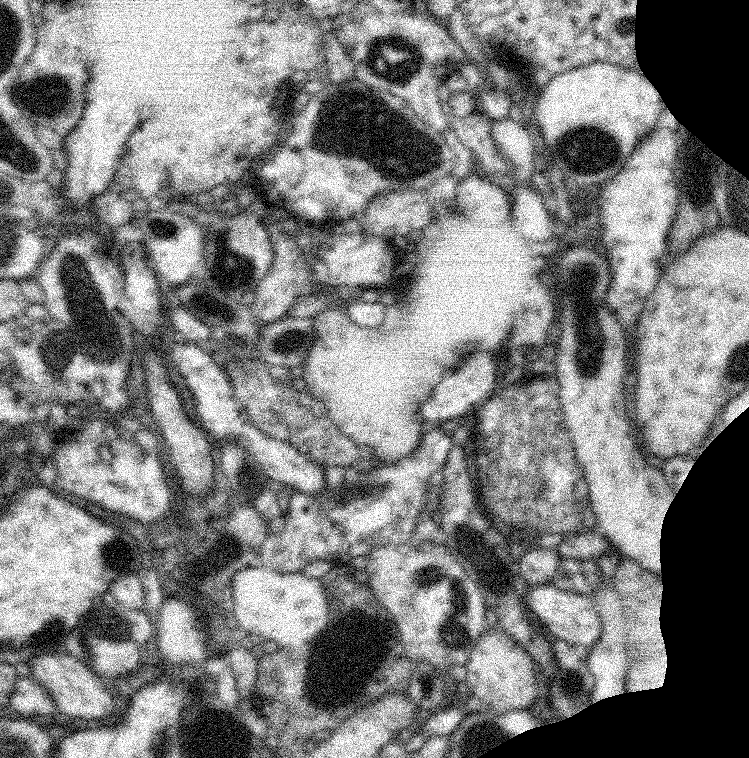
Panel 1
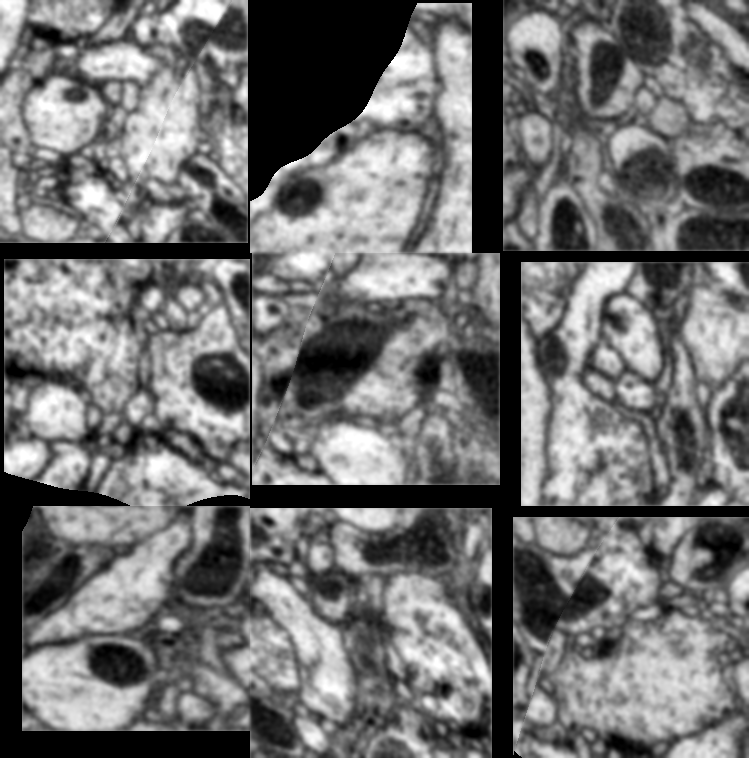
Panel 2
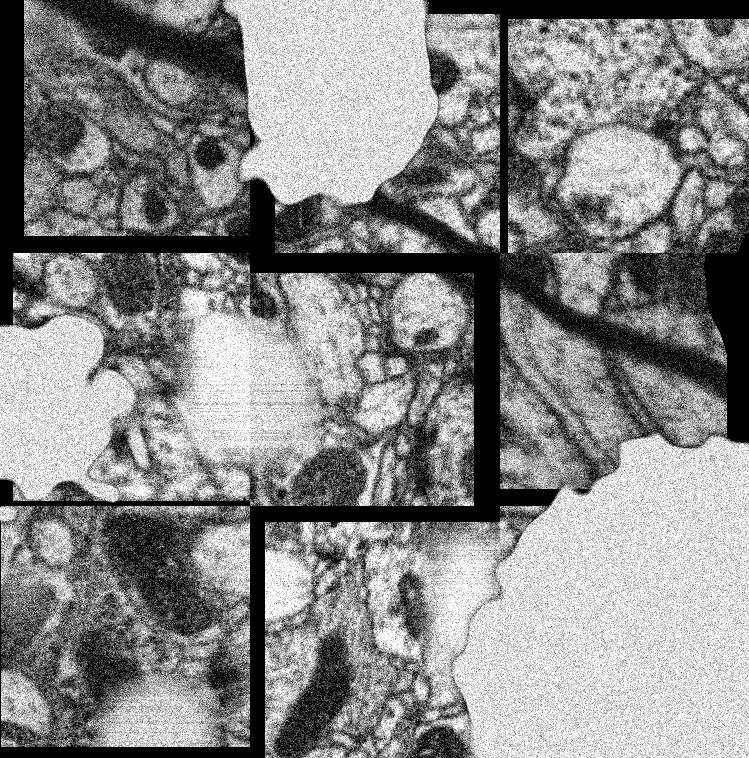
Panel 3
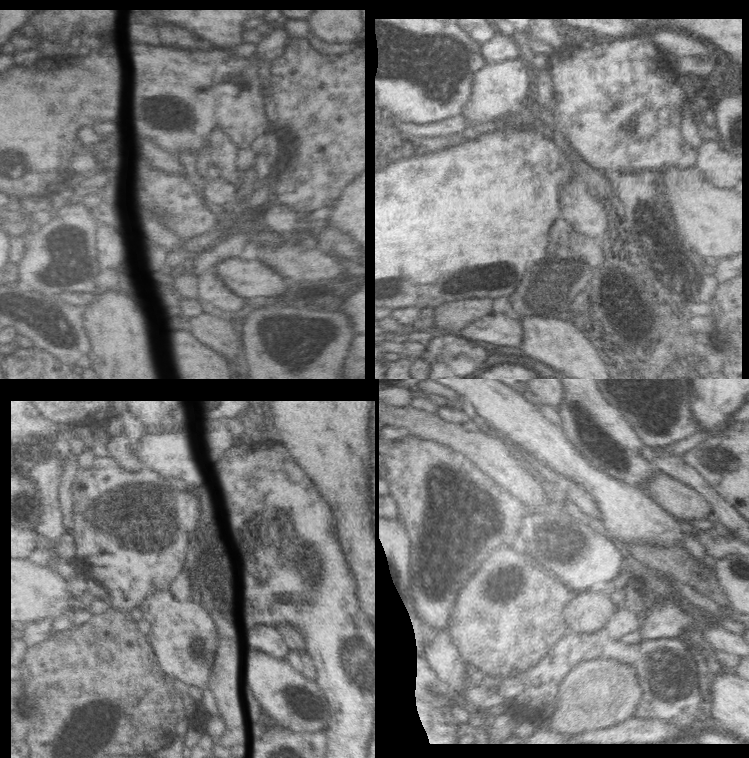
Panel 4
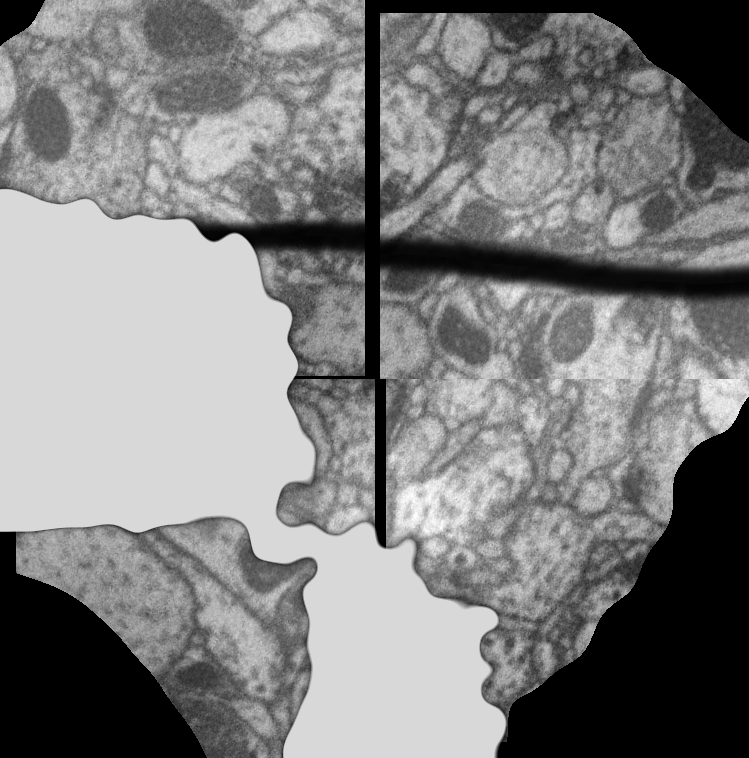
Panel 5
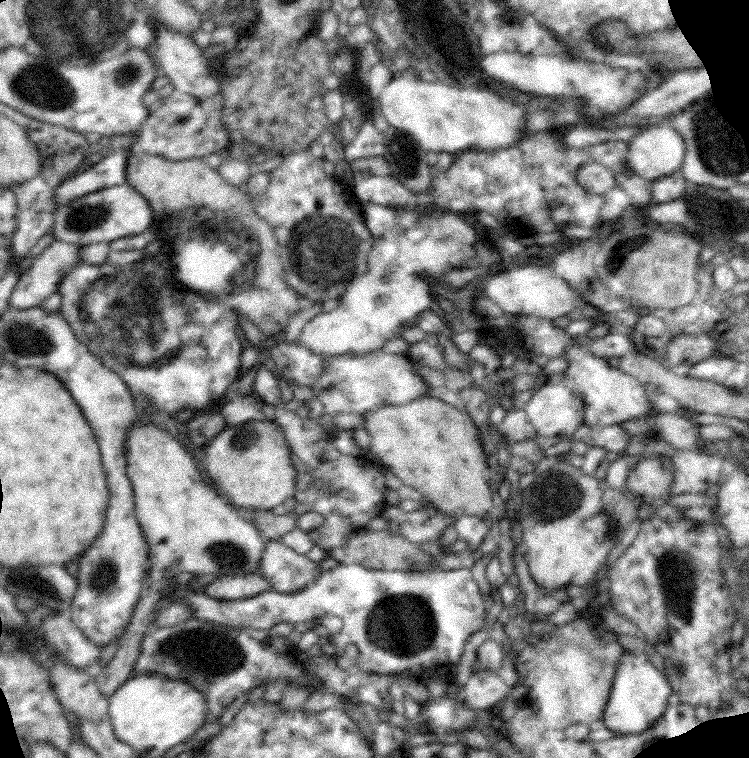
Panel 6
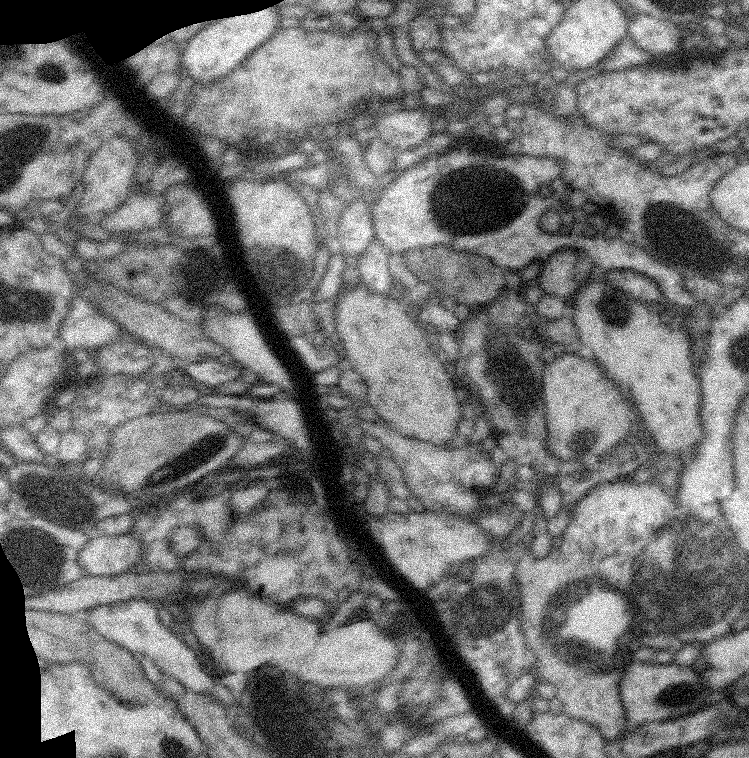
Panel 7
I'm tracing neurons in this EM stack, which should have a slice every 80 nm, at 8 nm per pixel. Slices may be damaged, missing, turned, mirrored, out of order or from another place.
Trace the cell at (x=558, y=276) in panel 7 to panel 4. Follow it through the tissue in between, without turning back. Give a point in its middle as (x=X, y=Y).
(x=212, y=289)

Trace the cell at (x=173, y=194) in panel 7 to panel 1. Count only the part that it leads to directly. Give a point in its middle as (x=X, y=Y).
(x=113, y=211)

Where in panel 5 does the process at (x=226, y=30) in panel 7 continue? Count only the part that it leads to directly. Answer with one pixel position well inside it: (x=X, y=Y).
(x=729, y=407)

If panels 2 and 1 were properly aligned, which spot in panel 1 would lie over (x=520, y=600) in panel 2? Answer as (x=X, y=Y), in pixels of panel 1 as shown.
(x=394, y=120)

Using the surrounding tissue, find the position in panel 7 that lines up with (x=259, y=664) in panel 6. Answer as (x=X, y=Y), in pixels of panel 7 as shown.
(x=641, y=204)

